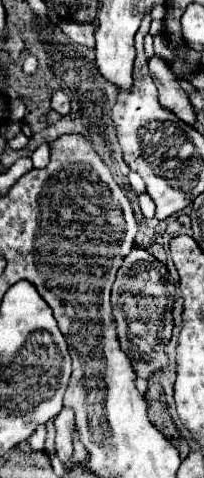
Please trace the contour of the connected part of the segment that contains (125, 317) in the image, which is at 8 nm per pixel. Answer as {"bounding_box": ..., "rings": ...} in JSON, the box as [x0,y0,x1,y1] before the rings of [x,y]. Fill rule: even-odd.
{"bounding_box":[112,246,176,378],"rings":[[[138,246],[132,248],[132,252],[124,258],[116,274],[116,282],[112,288],[112,310],[118,324],[120,344],[130,356],[130,360],[136,360],[132,362],[136,376],[148,378],[148,356],[166,356],[164,346],[168,344],[168,338],[172,336],[172,326],[174,326],[172,322],[172,304],[174,304],[172,292],[174,290],[176,286],[170,280],[168,268],[160,264],[154,256],[150,256],[148,250],[138,248]],[[134,348],[150,348],[150,350],[134,350]]]}

